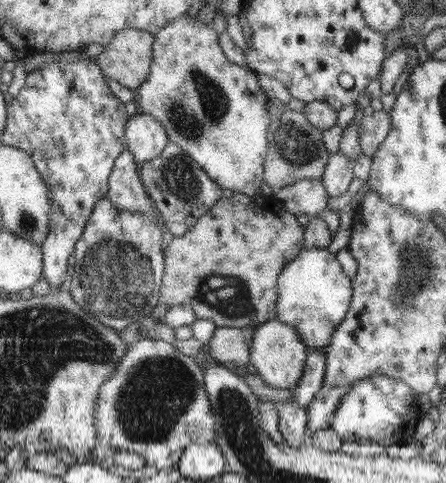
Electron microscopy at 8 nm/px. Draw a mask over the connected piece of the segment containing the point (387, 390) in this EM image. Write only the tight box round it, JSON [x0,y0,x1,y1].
[327,374,424,447]

